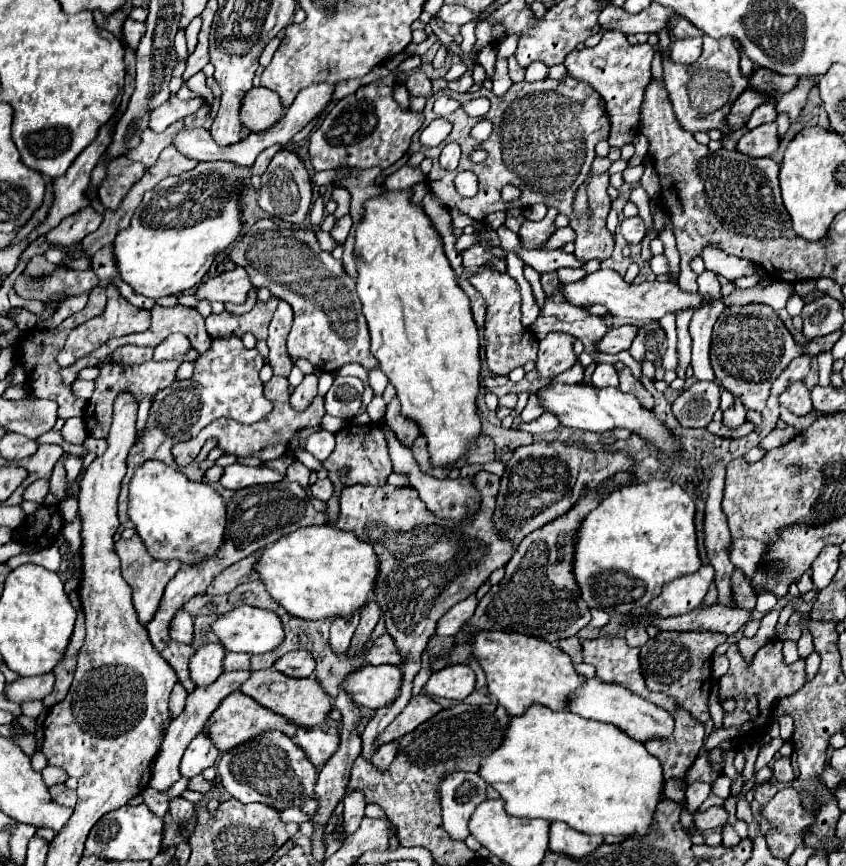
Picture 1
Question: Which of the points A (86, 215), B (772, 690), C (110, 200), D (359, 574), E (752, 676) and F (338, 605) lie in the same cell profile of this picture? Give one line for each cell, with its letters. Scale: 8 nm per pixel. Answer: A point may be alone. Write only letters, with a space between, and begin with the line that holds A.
A
B E
C
D F

